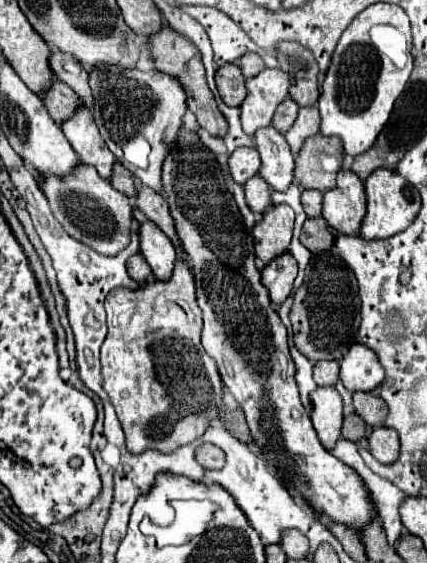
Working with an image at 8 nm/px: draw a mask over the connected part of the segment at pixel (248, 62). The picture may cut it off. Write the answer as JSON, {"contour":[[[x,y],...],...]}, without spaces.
{"contour":[[[249,52],[249,54],[245,54],[245,56],[241,58],[241,70],[243,70],[245,78],[253,78],[253,76],[257,76],[263,68],[265,68],[265,62],[261,60],[259,54]]]}

